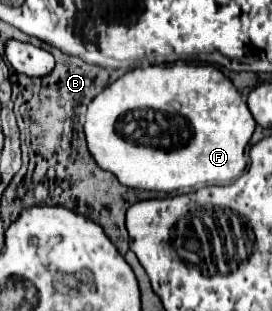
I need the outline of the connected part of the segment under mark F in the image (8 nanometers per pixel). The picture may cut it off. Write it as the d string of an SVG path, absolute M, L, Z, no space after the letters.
M173 63L173 65L149 65L149 67L137 67L129 73L125 73L123 77L119 77L115 83L111 83L109 87L105 87L103 93L99 93L87 107L87 115L85 115L85 135L87 135L87 147L91 151L91 155L95 157L97 165L105 171L111 171L121 185L127 187L135 187L135 189L149 189L149 191L161 191L161 193L187 193L187 191L195 191L201 185L229 185L235 179L241 177L245 165L247 165L247 157L245 157L245 147L251 141L251 135L255 131L255 119L251 117L251 113L247 111L247 103L241 99L239 91L235 89L235 85L231 83L231 79L227 79L215 65L189 65L189 63Z

